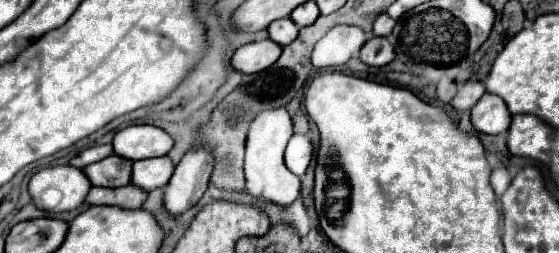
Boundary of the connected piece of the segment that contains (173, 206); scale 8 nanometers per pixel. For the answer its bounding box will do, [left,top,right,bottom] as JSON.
[163,149,213,217]

